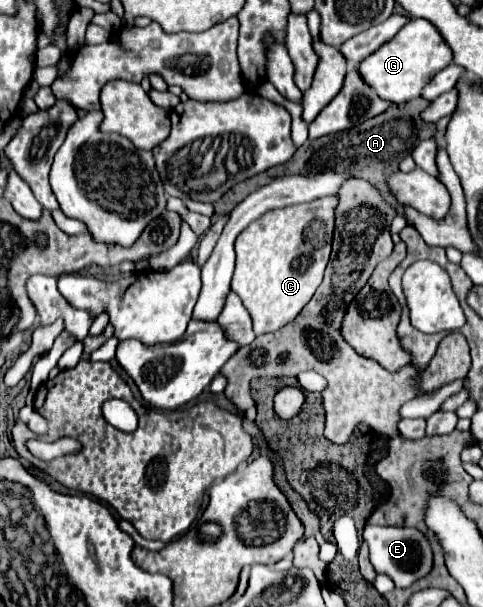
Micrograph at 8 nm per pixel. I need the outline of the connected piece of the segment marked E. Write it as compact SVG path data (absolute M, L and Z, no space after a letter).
M365 524L363 540L369 546L369 558L377 572L385 572L393 578L395 586L407 588L415 580L423 578L433 566L433 554L427 538L415 528L395 528L395 526L377 526Z

